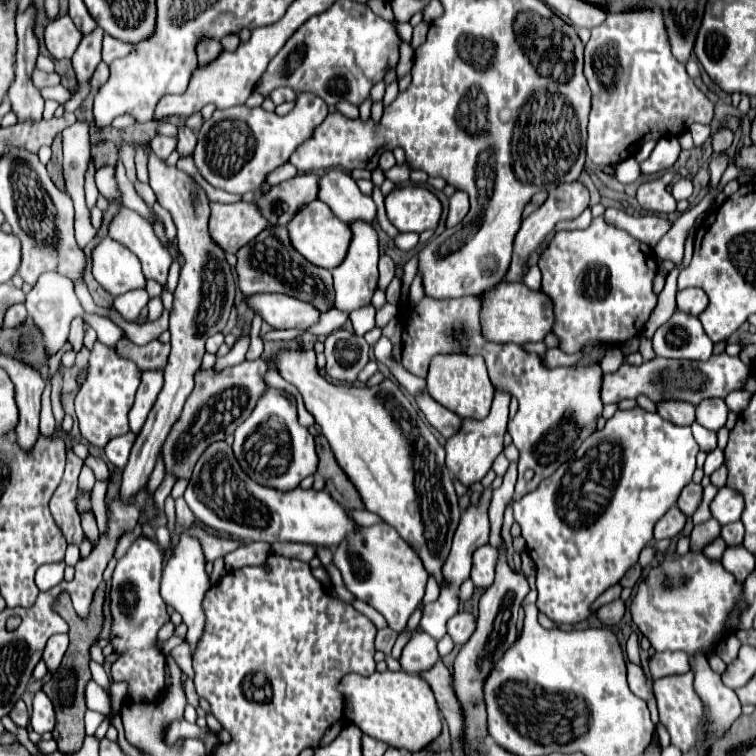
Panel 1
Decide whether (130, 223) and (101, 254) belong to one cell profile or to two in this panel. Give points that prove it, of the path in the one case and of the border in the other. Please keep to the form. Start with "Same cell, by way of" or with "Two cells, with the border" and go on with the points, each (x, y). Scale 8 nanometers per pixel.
Two cells, with the border (108, 236), (124, 244), (134, 255), (138, 256), (144, 277), (147, 279)

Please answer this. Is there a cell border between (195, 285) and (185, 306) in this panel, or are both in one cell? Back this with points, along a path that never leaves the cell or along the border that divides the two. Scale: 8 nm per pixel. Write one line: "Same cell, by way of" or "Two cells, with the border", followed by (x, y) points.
Same cell, by way of (193, 296)

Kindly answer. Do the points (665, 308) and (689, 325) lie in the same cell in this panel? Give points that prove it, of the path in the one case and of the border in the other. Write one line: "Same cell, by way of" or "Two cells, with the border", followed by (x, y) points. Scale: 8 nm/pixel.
Two cells, with the border (652, 340), (654, 338), (654, 335), (656, 334), (656, 331), (675, 313), (675, 310), (677, 310)

